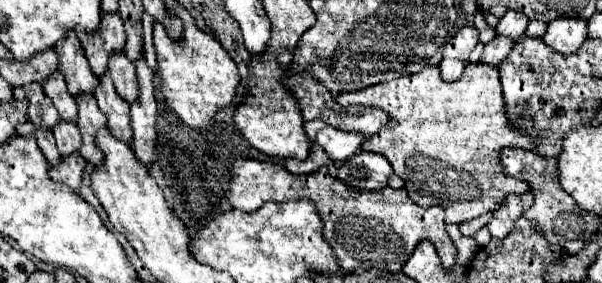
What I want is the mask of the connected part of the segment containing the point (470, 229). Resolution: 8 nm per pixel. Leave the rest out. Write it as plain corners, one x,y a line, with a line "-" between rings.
484,214
484,216
478,216
478,218
470,220
470,222
460,224
458,228
460,228
460,232
462,232
464,236
474,236
482,226
486,226
486,222
488,222
488,220
490,220
490,214

